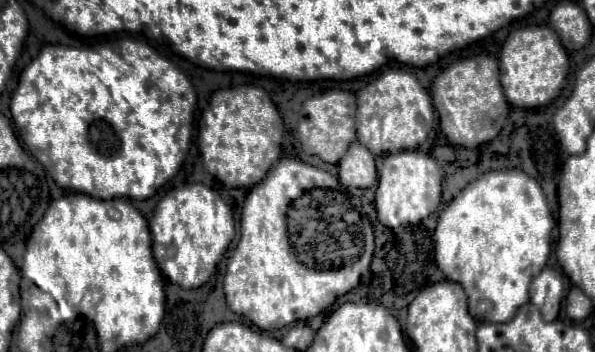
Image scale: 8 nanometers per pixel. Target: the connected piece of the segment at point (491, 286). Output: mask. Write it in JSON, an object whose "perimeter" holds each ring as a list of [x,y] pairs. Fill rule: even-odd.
{"perimeter":[[[520,169],[486,171],[440,213],[434,231],[436,263],[448,279],[464,287],[474,319],[506,323],[528,301],[530,281],[547,264],[553,227],[546,195],[534,177]]]}

